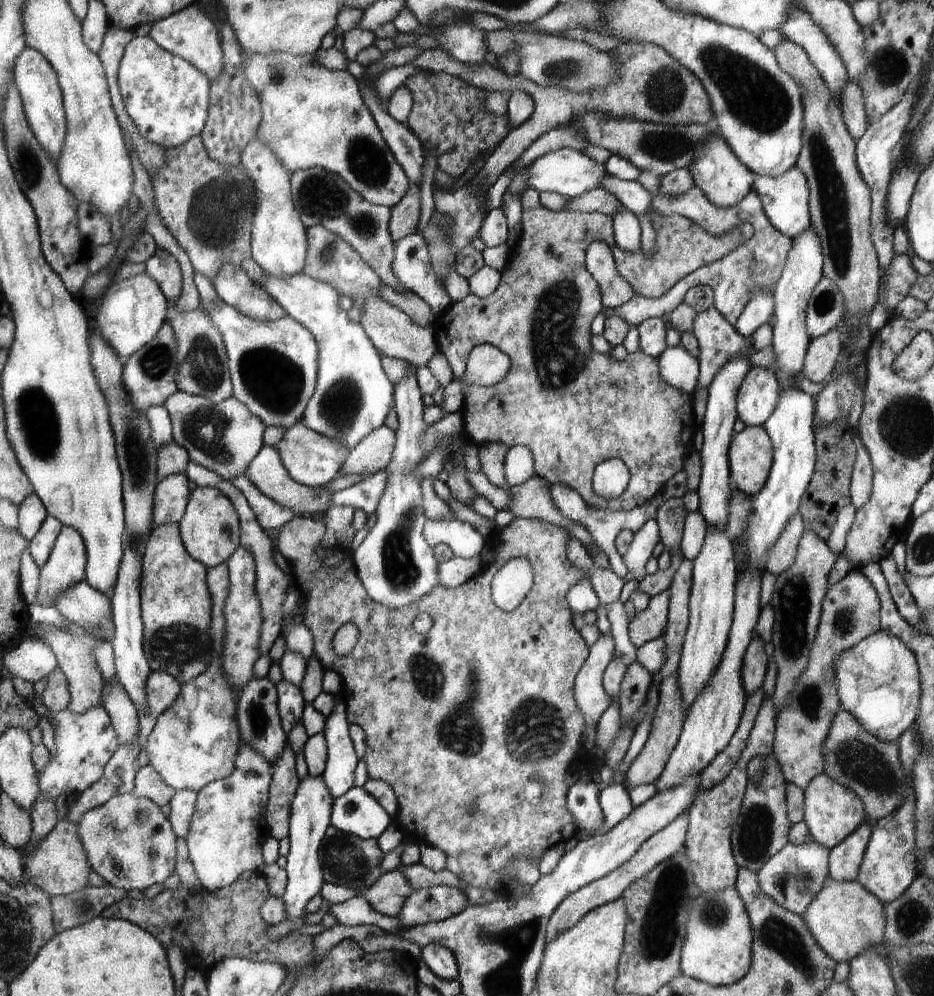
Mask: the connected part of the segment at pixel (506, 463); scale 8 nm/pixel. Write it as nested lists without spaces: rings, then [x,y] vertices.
[[[527,446],[510,447],[503,460],[503,471],[508,486],[519,485],[534,476],[534,461]]]

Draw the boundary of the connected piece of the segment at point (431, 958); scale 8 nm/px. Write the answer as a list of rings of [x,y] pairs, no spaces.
[[[430,943],[421,947],[420,960],[438,977],[444,980],[458,978],[459,967],[453,952],[440,943]]]

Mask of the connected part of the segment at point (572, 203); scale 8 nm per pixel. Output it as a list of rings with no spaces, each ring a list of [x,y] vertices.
[[[594,189],[585,192],[582,196],[568,200],[566,210],[583,213],[599,212],[613,217],[623,208],[623,204],[612,194],[604,189]]]

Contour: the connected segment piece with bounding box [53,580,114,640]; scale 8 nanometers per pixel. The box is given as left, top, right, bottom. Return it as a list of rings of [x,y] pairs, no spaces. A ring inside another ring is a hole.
[[[85,580],[64,589],[53,605],[66,620],[79,624],[104,640],[112,638],[114,623],[110,602]]]

